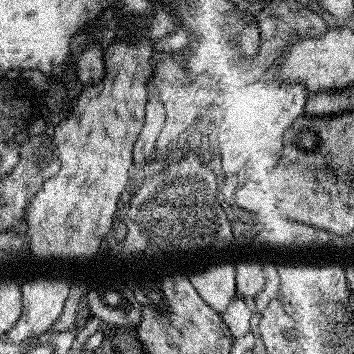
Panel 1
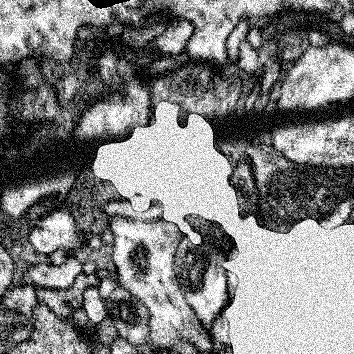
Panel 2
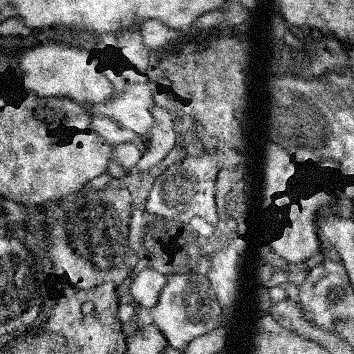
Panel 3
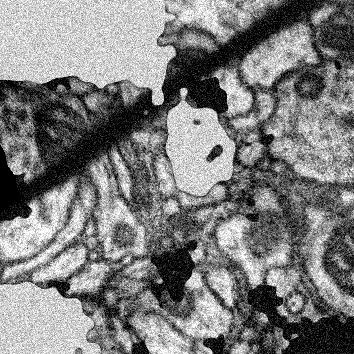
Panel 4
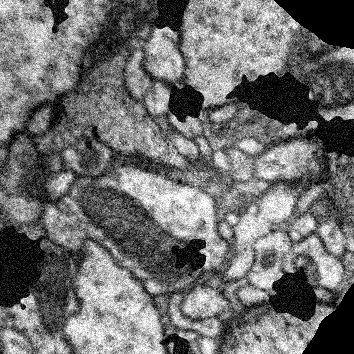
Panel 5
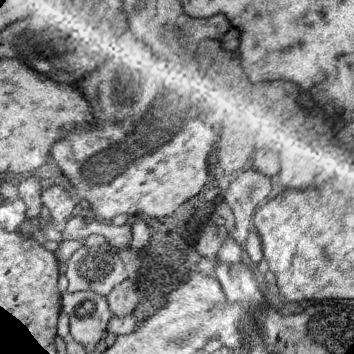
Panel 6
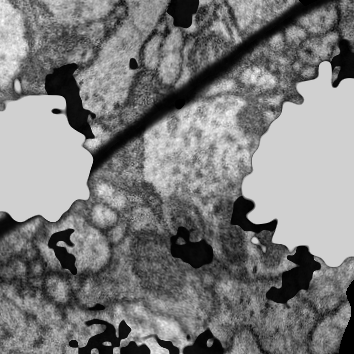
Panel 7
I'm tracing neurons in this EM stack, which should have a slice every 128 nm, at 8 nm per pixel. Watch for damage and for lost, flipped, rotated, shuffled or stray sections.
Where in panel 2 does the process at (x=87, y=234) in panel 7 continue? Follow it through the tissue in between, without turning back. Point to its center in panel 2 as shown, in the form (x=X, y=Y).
(x=336, y=72)

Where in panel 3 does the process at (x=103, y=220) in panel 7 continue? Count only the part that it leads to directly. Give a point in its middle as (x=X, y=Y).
(x=131, y=111)

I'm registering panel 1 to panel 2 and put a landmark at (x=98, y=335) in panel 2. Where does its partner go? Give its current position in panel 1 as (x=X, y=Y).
(x=105, y=337)

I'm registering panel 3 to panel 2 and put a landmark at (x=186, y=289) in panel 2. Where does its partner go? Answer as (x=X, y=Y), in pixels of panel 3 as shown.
(x=204, y=308)

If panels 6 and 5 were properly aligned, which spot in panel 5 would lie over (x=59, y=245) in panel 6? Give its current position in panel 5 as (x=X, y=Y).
(x=244, y=297)

